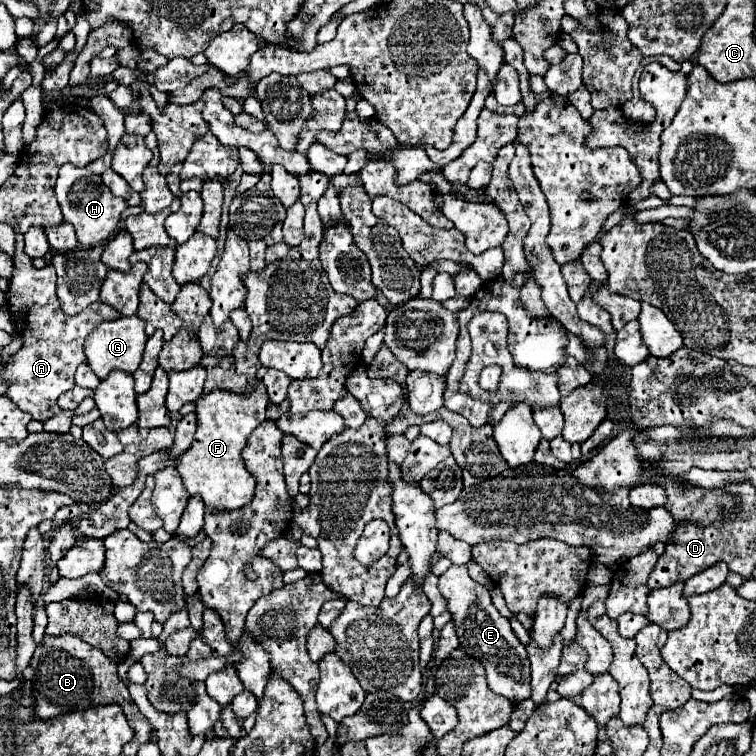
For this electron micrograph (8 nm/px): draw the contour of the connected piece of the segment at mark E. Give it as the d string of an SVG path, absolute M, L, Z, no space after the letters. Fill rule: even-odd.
M451 565L439 577L439 591L447 599L447 611L453 617L461 649L485 667L489 689L497 695L507 697L511 703L527 699L531 679L527 649L515 637L509 619L505 619L493 605L489 591L469 577L467 565Z

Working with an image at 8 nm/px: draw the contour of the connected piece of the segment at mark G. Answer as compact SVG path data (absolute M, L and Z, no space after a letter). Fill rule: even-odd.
M137 315L133 317L119 317L115 321L107 321L101 323L87 339L85 343L85 355L87 355L87 365L93 369L93 373L99 379L105 379L111 371L121 369L125 373L133 373L139 363L141 363L141 355L143 355L143 347L147 343L147 335L145 335L145 321L139 319Z

